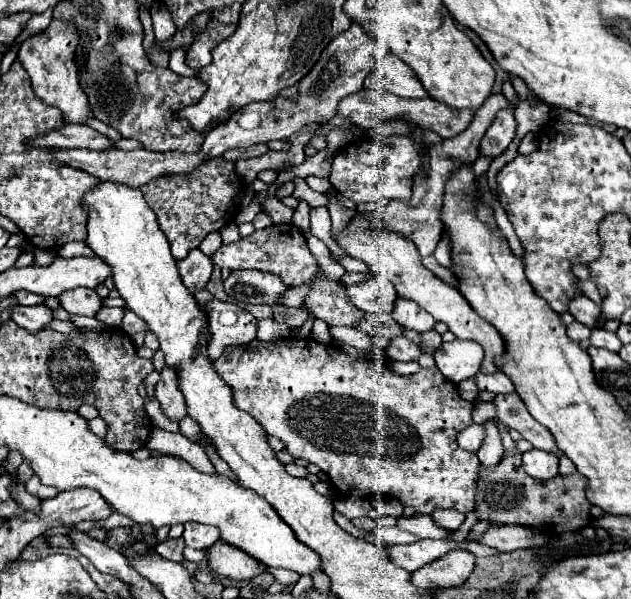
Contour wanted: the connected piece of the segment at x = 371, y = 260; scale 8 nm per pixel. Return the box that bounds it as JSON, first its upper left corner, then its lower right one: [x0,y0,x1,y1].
[338,227,506,373]

